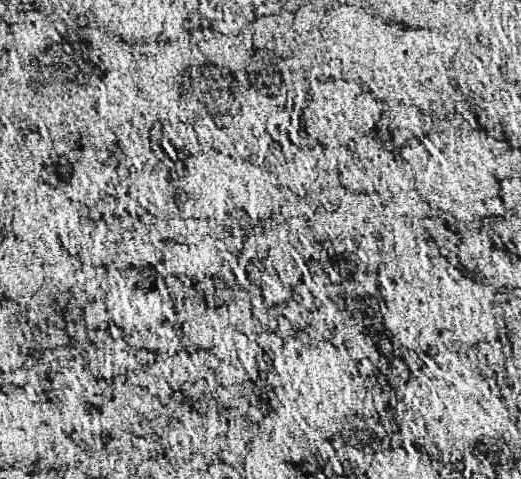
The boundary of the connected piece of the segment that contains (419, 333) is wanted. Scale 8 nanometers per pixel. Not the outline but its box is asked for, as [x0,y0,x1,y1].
[376,218,500,356]

